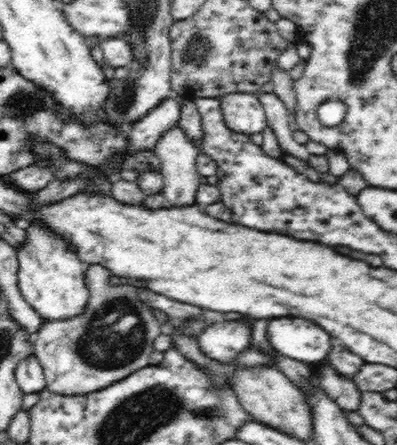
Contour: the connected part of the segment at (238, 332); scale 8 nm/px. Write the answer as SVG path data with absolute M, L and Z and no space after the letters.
M250 320L218 322L204 329L197 337L198 347L212 360L230 363L243 351L252 338Z

